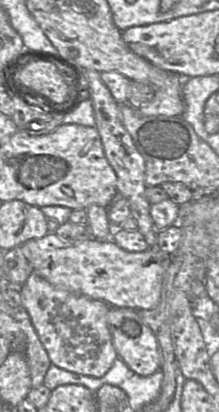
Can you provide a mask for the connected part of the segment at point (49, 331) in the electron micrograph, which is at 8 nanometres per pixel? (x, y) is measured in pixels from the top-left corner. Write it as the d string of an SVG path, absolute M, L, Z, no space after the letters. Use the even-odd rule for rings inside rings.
M32 273L20 287L21 303L52 365L79 375L103 377L118 358L107 324L110 307L103 301L58 289Z

